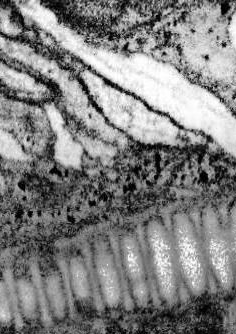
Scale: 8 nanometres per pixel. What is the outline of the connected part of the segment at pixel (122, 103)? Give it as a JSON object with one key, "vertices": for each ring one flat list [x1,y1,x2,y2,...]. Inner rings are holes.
{"vertices":[[72,60,68,64,78,78,82,80,82,84,86,86,90,98,94,100,94,104,100,108,100,112,108,118,108,122,116,128,120,128,122,132,126,132,130,138,134,138,136,142,144,144,144,146,168,146,168,148,180,148,180,150,202,150,208,146,208,136,200,136,200,132,192,132,192,130,184,130,180,128,174,120,170,120,166,114,152,110,150,106,146,106,146,102,142,102,140,98,136,98,134,94,128,94,124,90,120,90,118,86,108,84,104,78,100,78,98,74,94,74,90,68,84,68,80,62]]}

